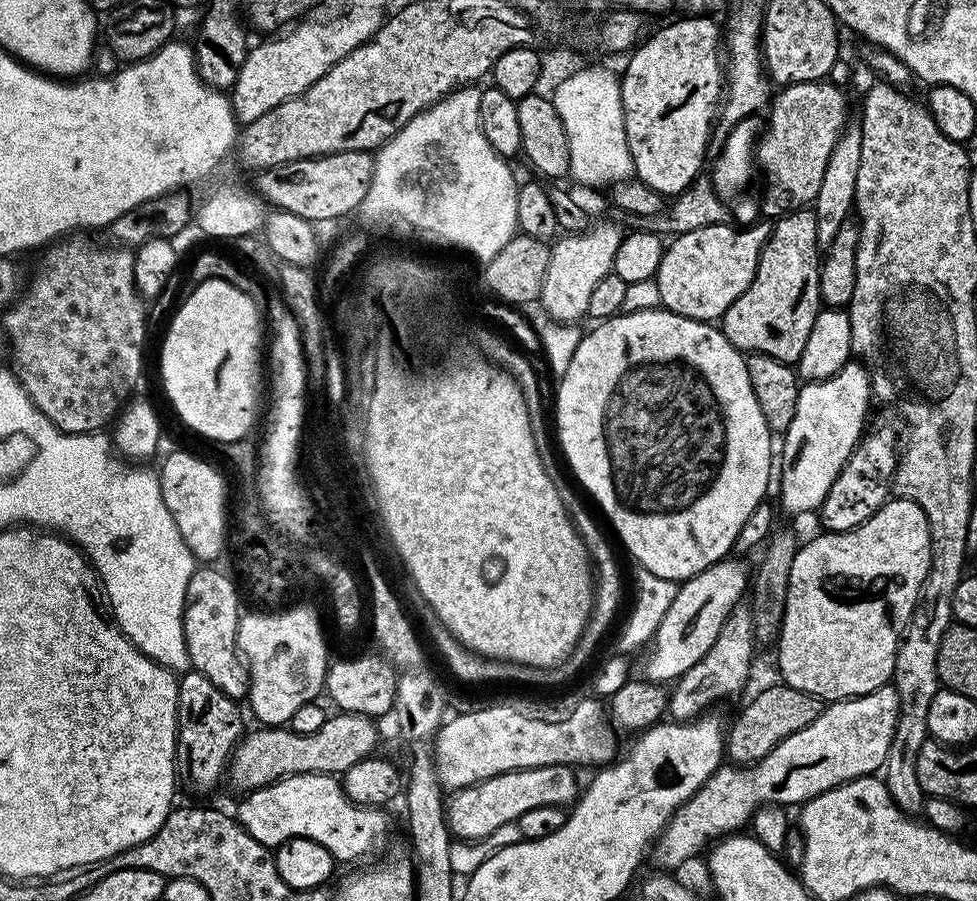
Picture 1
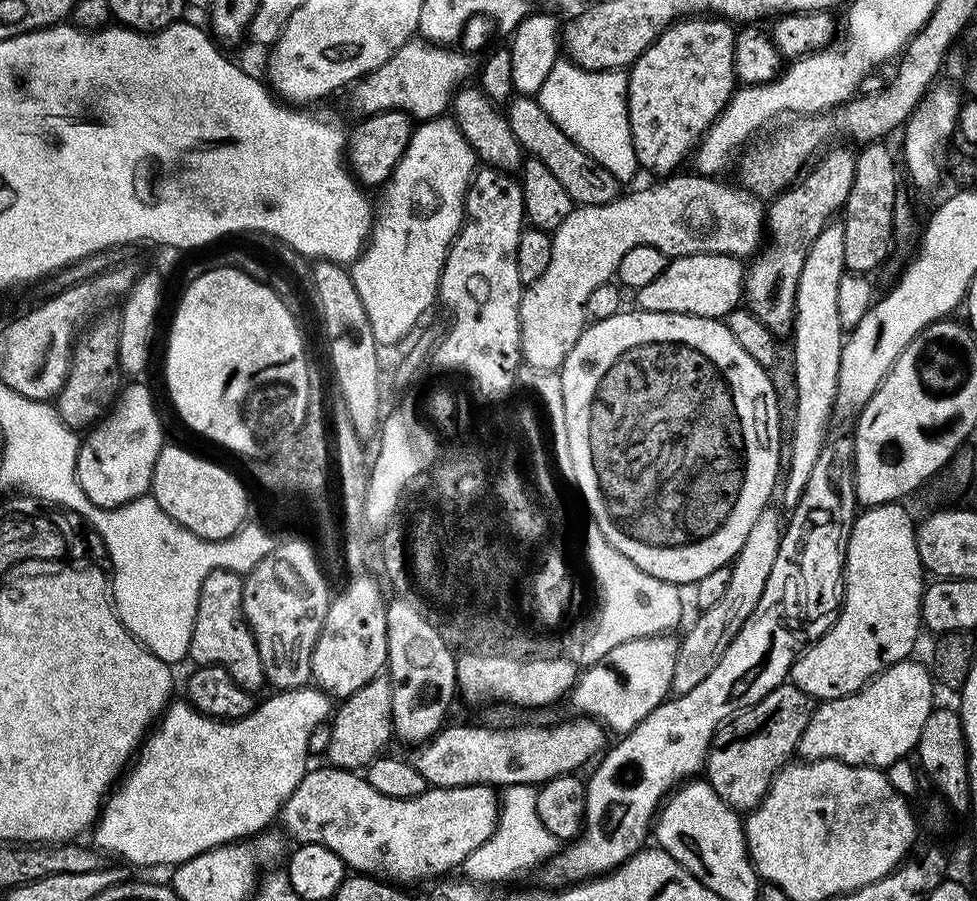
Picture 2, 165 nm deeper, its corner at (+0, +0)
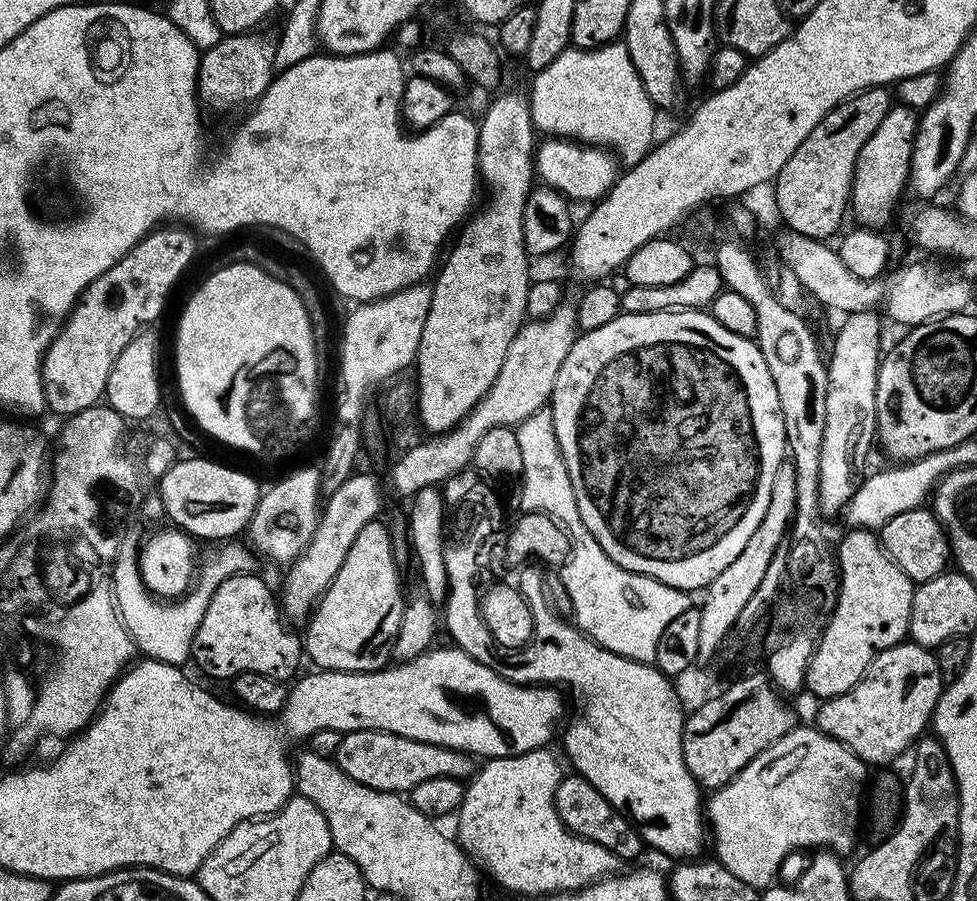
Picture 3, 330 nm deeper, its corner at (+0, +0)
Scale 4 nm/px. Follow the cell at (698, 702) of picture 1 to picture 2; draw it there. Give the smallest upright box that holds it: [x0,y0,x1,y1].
[672,506,782,696]

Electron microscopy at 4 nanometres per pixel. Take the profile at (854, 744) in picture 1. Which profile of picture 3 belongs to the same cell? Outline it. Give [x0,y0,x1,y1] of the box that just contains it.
[814,642,942,766]

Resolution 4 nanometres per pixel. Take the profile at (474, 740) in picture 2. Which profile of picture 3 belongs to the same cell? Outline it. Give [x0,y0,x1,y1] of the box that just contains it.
[334,730,474,794]

